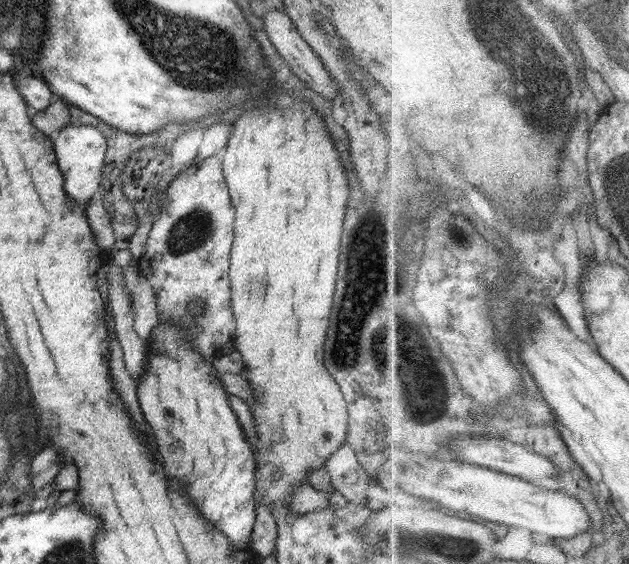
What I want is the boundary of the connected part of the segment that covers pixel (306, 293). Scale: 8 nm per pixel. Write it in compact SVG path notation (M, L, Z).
M295 97L288 100L270 102L266 108L252 108L244 116L238 118L238 122L232 125L232 135L228 140L226 153L221 161L226 186L230 193L231 204L235 209L234 240L230 255L230 278L231 308L236 320L236 333L234 333L233 346L242 355L242 368L245 377L252 388L254 403L250 403L250 410L254 416L254 430L258 434L258 442L255 443L257 472L256 503L268 506L268 509L276 506L289 506L292 502L292 494L300 484L307 484L306 476L312 470L323 468L332 454L340 450L340 446L348 436L348 407L344 399L340 385L324 366L323 353L329 329L330 313L332 312L332 300L338 278L339 256L341 247L341 234L346 216L347 201L350 195L350 186L346 178L345 168L340 158L340 152L336 150L336 144L330 139L326 131L322 116L312 109L309 103L298 101Z

